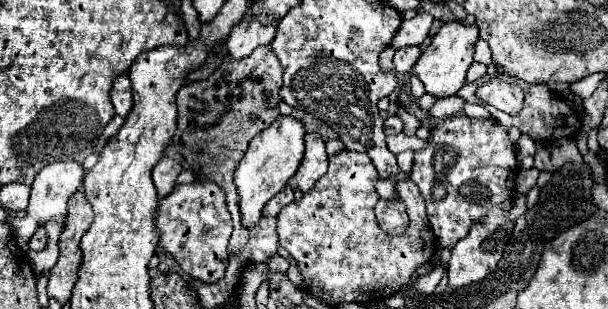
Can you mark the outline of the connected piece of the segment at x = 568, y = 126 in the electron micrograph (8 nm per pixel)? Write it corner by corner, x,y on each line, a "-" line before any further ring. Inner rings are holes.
485,74
475,83
465,83
465,85
457,91
457,95
459,95
461,99
465,99
467,103
483,105
483,107
493,115
493,119
497,119
497,123
501,123
501,125
505,125
505,127
515,125
523,135
531,137
533,141
549,141
549,143
551,143
551,141
555,141
555,139
565,139
565,137
573,137
575,133
577,134
581,122
578,113
573,111
563,99
559,99
547,85
527,85
527,83
523,83
521,79
513,79
513,77
509,77
509,75
499,75
501,81
517,83
517,85
523,89
523,93
525,93
525,105
523,105
521,113
515,115
515,117
511,117
511,115
507,115
507,113
503,113
503,111
499,111
499,109
495,109
495,107
491,107
491,105
487,105
487,103
481,103
479,97
475,95
478,84
487,82
490,79
491,76

